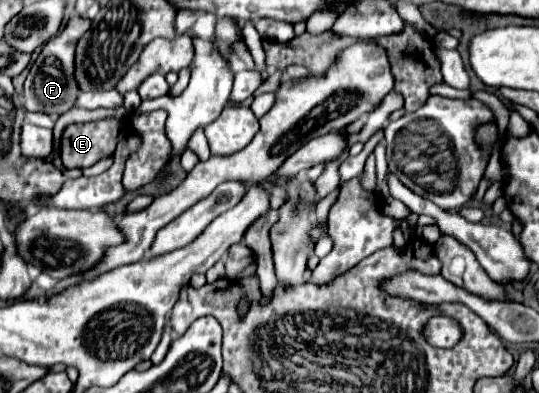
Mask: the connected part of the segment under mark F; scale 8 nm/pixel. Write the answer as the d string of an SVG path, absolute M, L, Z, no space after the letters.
M74 16L68 20L68 24L62 28L62 32L56 38L50 38L50 42L46 42L42 46L42 52L38 54L38 58L26 78L26 84L24 84L26 110L62 114L72 108L72 102L78 92L78 86L74 80L74 48L78 44L78 38L82 38L82 34L90 28L90 24L92 22L88 18Z

